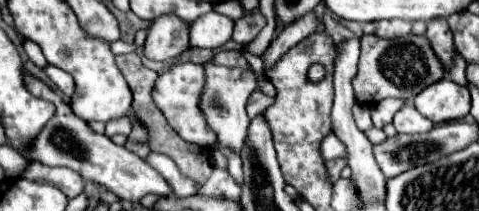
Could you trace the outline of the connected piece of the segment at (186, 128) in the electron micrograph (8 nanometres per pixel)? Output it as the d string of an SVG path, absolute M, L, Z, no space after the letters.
M178 63L158 77L158 81L154 83L154 89L152 89L152 97L154 97L156 105L162 109L170 127L184 141L210 147L214 143L214 131L206 125L206 117L202 117L202 109L198 109L198 97L202 95L204 83L205 73L203 70L199 70L199 64Z

